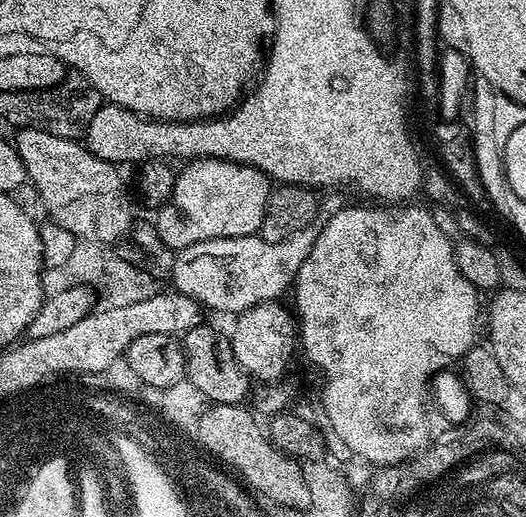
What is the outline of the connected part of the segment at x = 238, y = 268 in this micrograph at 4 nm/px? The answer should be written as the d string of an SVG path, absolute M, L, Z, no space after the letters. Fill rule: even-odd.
M326 193L309 224L289 234L281 242L266 242L262 236L207 239L180 249L174 260L170 281L174 291L187 294L206 309L229 312L231 316L251 309L255 305L276 301L286 289L294 285L295 278L309 252L316 245L321 231L330 218L347 206L344 193Z

